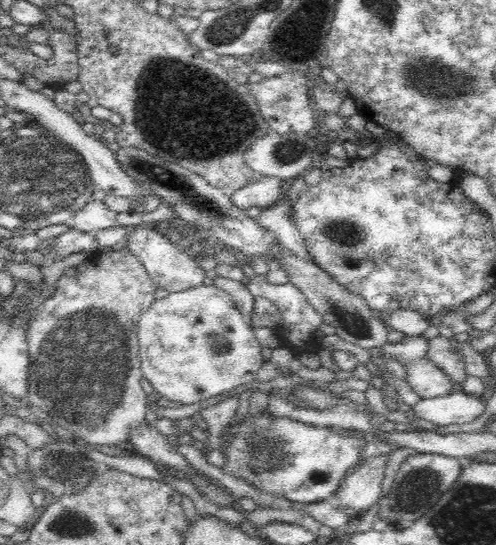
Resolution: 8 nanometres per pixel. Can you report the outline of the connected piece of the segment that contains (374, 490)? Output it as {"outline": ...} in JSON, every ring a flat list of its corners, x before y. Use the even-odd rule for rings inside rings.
{"outline":[[376,455,350,471,332,499,339,510,340,506,344,506,358,513,365,513,377,503,385,476,387,456]]}

